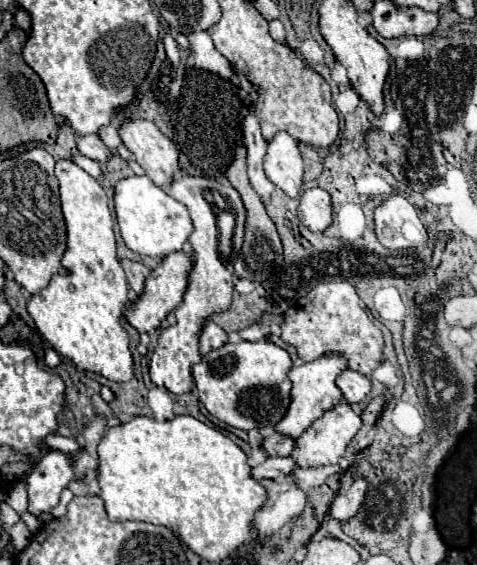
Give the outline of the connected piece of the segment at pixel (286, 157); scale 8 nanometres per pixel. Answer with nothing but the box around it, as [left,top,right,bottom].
[263,132,303,196]

